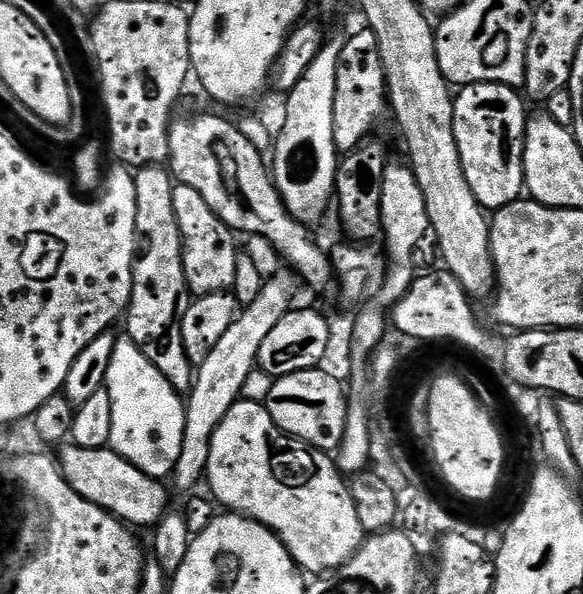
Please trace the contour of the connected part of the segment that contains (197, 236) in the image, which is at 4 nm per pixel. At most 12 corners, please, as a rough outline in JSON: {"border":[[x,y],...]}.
{"border":[[173,187],[190,294],[235,283],[238,238],[195,187]]}

